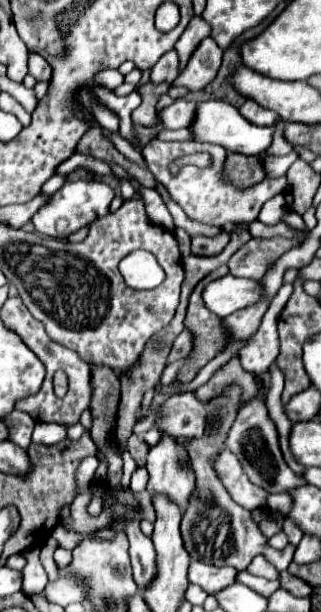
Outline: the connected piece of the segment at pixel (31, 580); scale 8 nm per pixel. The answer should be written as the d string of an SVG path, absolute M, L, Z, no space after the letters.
M40 546L33 549L25 550L22 555L26 558L27 563L23 568L23 592L27 596L39 594L48 583L47 572L43 568L40 559Z

